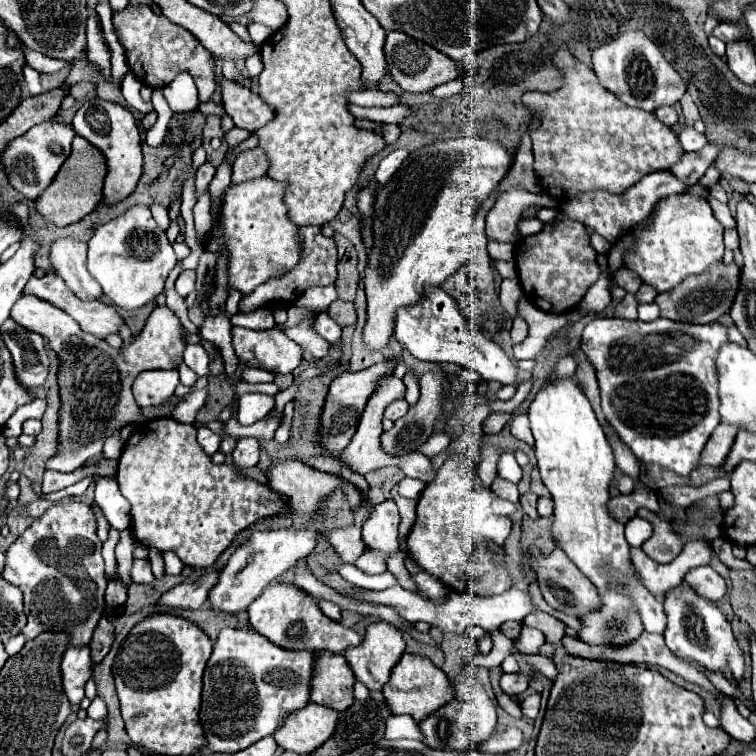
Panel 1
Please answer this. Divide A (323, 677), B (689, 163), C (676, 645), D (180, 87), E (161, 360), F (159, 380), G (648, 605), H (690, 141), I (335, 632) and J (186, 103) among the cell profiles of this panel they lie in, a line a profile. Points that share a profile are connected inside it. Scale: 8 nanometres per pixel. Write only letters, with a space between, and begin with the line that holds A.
A
B
C
D J
E
F
G
H
I

